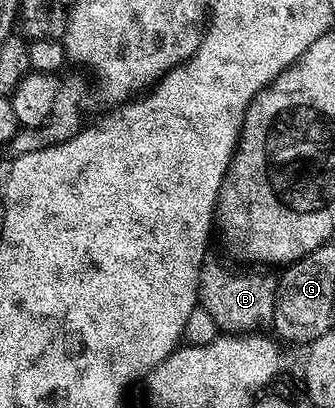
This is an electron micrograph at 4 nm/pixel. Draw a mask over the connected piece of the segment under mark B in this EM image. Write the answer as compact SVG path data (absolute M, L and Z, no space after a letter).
M214 258L208 259L203 265L201 274L199 275L199 304L205 310L209 310L209 314L213 314L213 322L217 322L217 326L227 334L249 334L263 328L272 323L275 319L275 295L279 289L279 276L274 271L258 272L255 268L230 268L227 264L222 264Z

